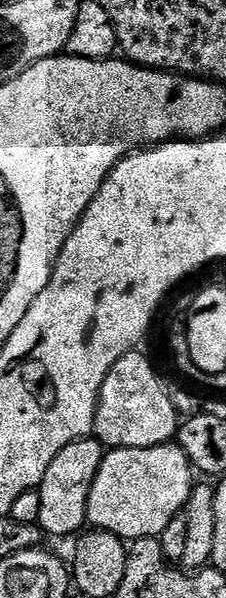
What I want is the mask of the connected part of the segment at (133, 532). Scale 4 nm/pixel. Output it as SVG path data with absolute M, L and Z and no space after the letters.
M169 442L153 448L113 448L105 451L104 461L94 478L88 499L87 523L93 529L112 532L125 542L159 538L174 517L183 513L194 487L194 469L179 443Z

